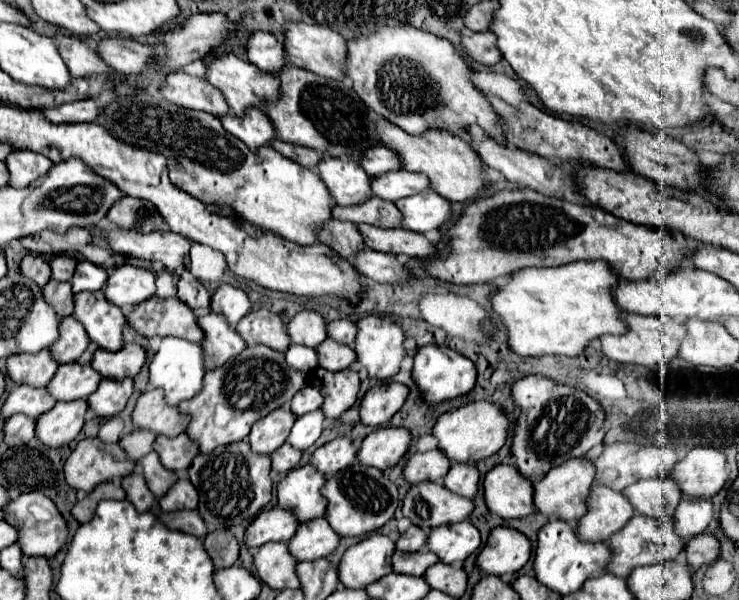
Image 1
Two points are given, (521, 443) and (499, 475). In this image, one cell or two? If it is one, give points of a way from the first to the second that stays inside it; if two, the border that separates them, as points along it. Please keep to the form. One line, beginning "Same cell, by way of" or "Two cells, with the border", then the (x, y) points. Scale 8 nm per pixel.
Two cells, with the border (513, 463), (515, 467), (519, 470), (519, 473), (524, 478), (526, 478), (526, 480), (529, 480), (533, 483)

